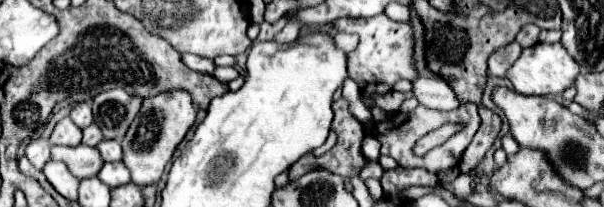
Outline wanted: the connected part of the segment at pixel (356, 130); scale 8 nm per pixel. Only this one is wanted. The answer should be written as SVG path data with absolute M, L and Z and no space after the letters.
M344 97L336 99L336 101L332 103L332 109L334 109L332 129L334 129L336 135L338 135L336 145L334 145L326 155L322 155L322 157L312 157L312 155L308 155L308 157L298 159L298 161L290 167L290 179L300 179L304 173L308 173L308 171L312 171L312 169L318 169L318 167L320 167L320 169L326 169L326 171L330 171L330 173L336 173L336 175L340 175L342 179L352 179L352 177L356 177L356 175L362 171L362 167L366 165L366 157L362 155L364 125L350 113L348 101L346 101Z

